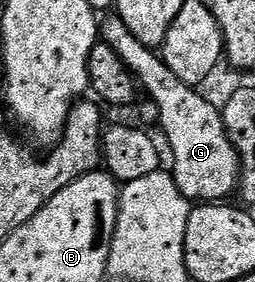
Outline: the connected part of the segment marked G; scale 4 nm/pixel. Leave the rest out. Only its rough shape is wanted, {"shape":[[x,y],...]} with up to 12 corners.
{"shape":[[118,16],[101,40],[157,104],[179,191],[236,193],[239,157],[220,107],[186,86]]}

